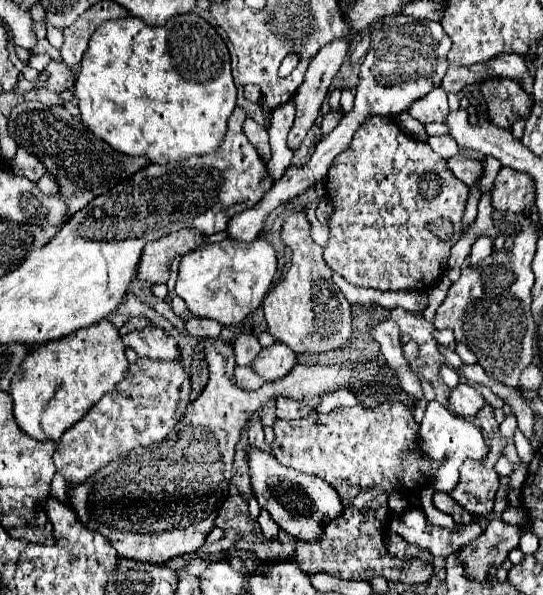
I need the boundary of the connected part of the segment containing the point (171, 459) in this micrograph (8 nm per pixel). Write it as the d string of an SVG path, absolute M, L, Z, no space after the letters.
M203 339L203 351L205 361L209 367L209 383L203 389L203 393L187 407L183 419L177 423L177 429L173 429L161 443L153 443L149 447L133 449L133 453L121 457L119 461L109 463L107 467L99 469L93 475L93 483L81 483L81 485L69 485L69 499L75 507L77 517L89 527L91 531L99 531L105 535L111 545L117 549L119 557L135 559L135 561L147 561L147 563L165 563L171 557L195 553L203 547L207 535L215 527L215 519L219 515L219 509L227 497L231 471L233 471L233 455L235 445L241 437L241 431L247 423L247 419L267 401L275 399L279 395L293 397L299 401L305 401L309 407L317 407L319 397L325 391L333 391L337 387L347 387L351 391L375 383L383 383L391 377L395 377L395 371L389 367L377 367L371 361L365 363L343 363L343 365L295 365L293 373L289 373L285 379L277 379L273 383L265 383L257 391L245 391L235 385L233 381L233 347L227 341L221 339Z

